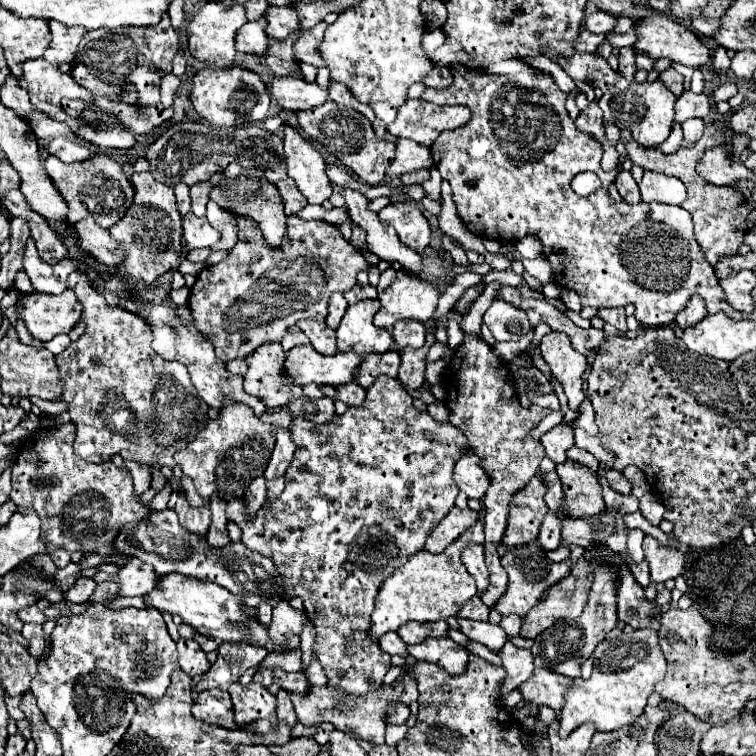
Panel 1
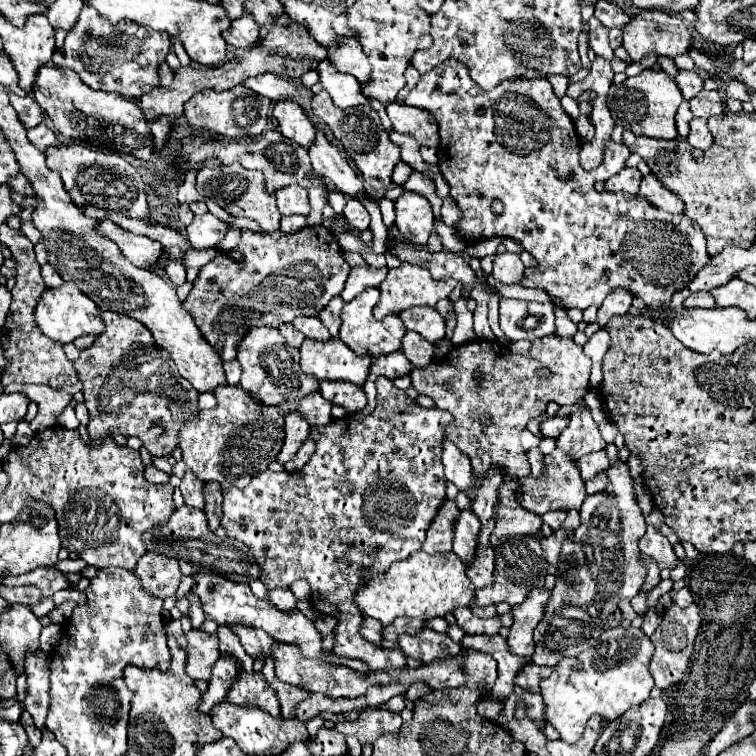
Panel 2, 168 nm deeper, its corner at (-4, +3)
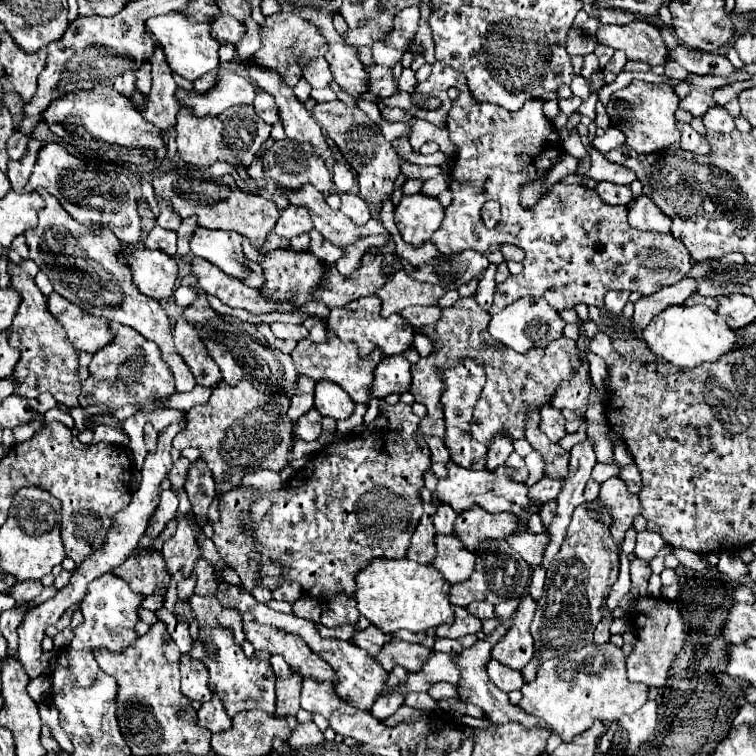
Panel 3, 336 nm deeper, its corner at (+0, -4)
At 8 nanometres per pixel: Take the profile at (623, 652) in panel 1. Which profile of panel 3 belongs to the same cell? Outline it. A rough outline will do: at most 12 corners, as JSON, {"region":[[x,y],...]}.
{"region":[[612,642],[544,660],[518,708],[564,742],[636,712]]}

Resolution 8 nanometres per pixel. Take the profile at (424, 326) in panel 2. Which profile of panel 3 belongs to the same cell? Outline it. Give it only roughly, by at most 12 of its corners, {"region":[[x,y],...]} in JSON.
{"region":[[408,306],[400,312],[414,328],[436,324],[440,306]]}

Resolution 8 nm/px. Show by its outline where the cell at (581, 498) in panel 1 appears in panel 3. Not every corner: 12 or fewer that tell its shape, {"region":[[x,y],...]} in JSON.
{"region":[[448,462],[434,494],[458,514],[476,504],[528,520],[526,484],[512,470],[466,470]]}

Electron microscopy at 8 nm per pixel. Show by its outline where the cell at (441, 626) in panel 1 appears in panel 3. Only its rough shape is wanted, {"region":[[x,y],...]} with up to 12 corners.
{"region":[[368,626],[352,634],[352,642],[376,656],[392,634]]}

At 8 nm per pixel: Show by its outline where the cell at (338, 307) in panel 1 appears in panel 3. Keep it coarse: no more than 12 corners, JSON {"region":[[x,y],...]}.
{"region":[[318,318],[302,322],[308,328],[308,340],[326,340],[326,328]]}

